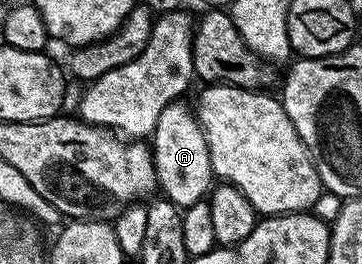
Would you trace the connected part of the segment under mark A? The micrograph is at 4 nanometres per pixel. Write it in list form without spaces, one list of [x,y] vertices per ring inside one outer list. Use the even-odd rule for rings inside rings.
[[[172,103],[164,107],[151,134],[151,148],[155,154],[159,181],[163,189],[165,185],[164,196],[170,203],[178,207],[193,205],[197,201],[206,200],[207,194],[215,185],[215,174],[211,155],[209,154],[209,143],[205,138],[203,127],[197,119],[196,112],[194,112],[190,106],[188,109],[187,106],[181,104],[182,103]]]

